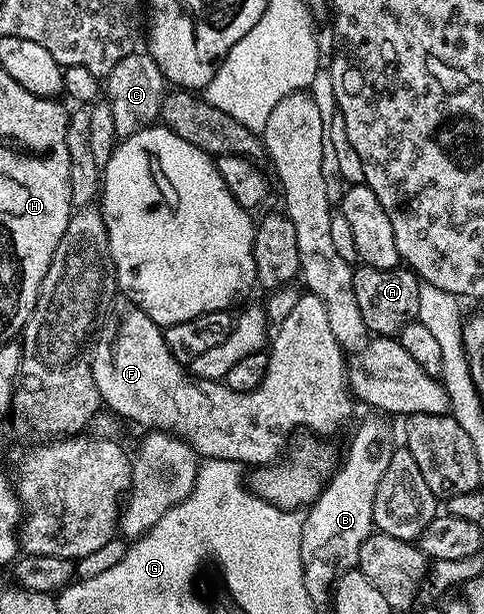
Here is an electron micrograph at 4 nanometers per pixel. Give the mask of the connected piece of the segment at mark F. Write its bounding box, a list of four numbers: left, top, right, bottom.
[90,292,356,466]

